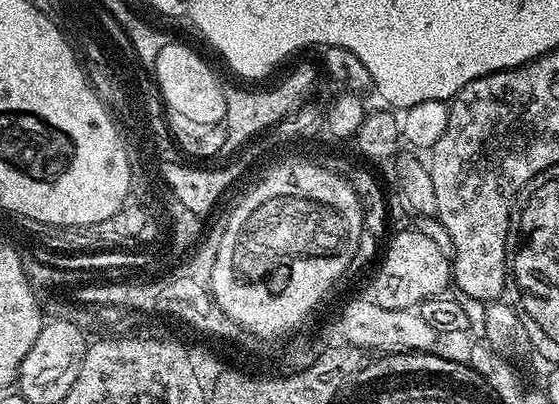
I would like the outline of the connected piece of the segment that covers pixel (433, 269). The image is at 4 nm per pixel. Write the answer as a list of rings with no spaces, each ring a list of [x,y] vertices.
[[[400,231],[388,243],[388,248],[383,248],[382,257],[384,260],[380,263],[380,268],[376,271],[376,276],[372,279],[372,291],[370,297],[382,309],[406,309],[417,308],[427,299],[433,299],[436,295],[447,292],[450,287],[452,277],[452,268],[450,266],[449,256],[444,255],[444,251],[427,235],[424,231]]]

